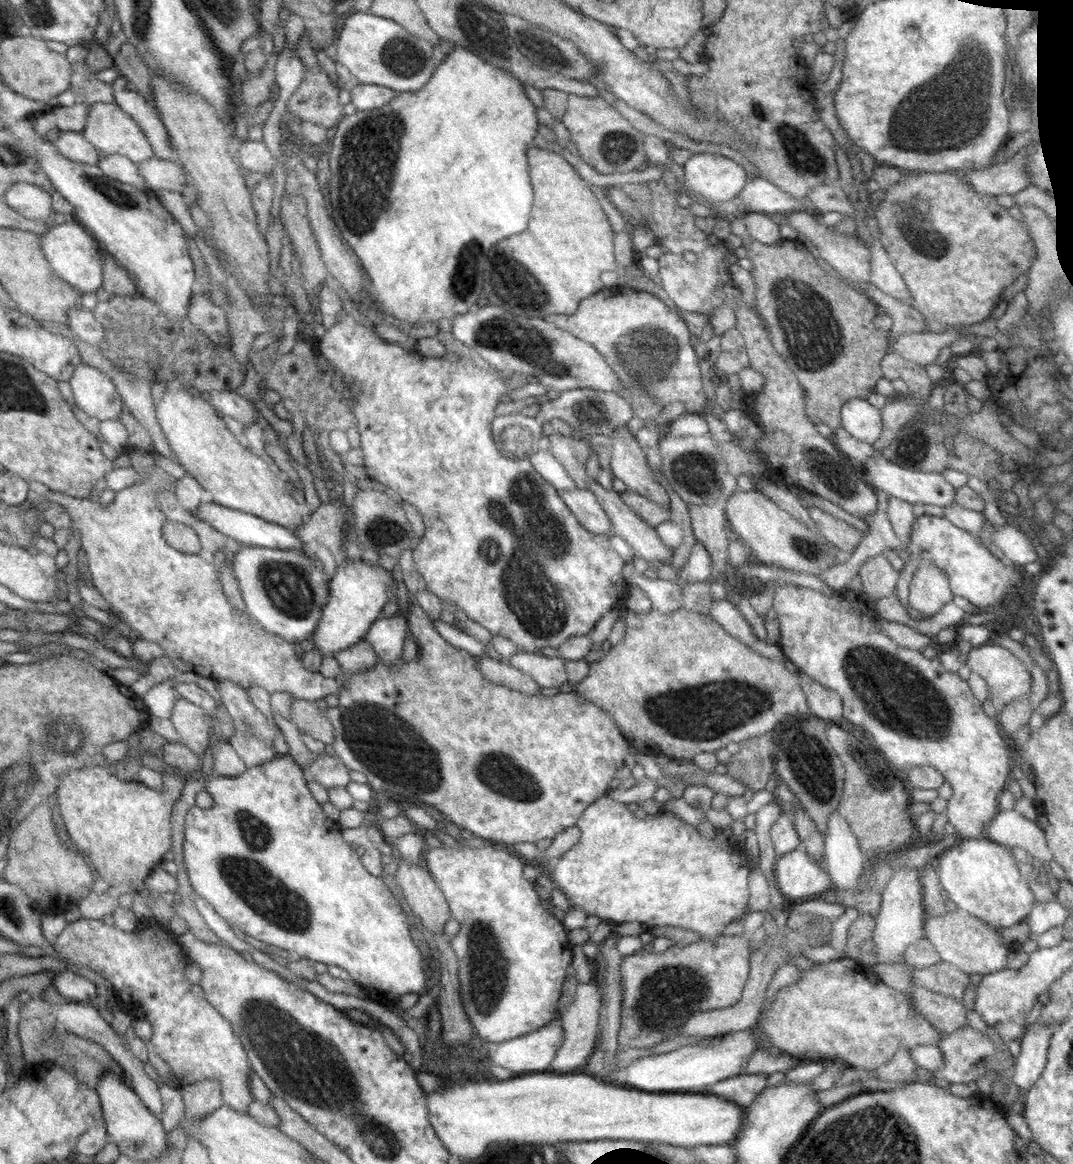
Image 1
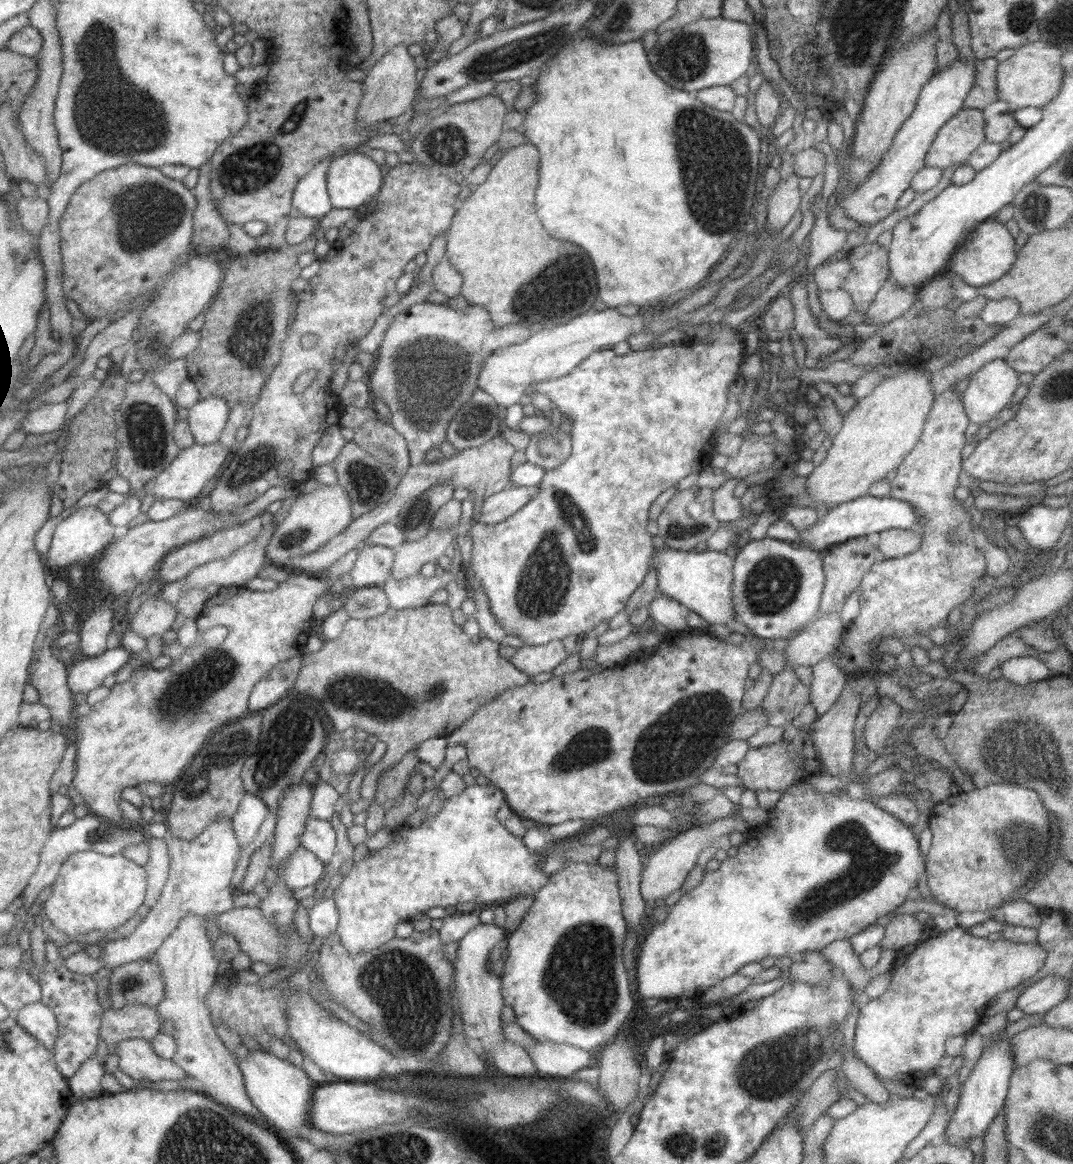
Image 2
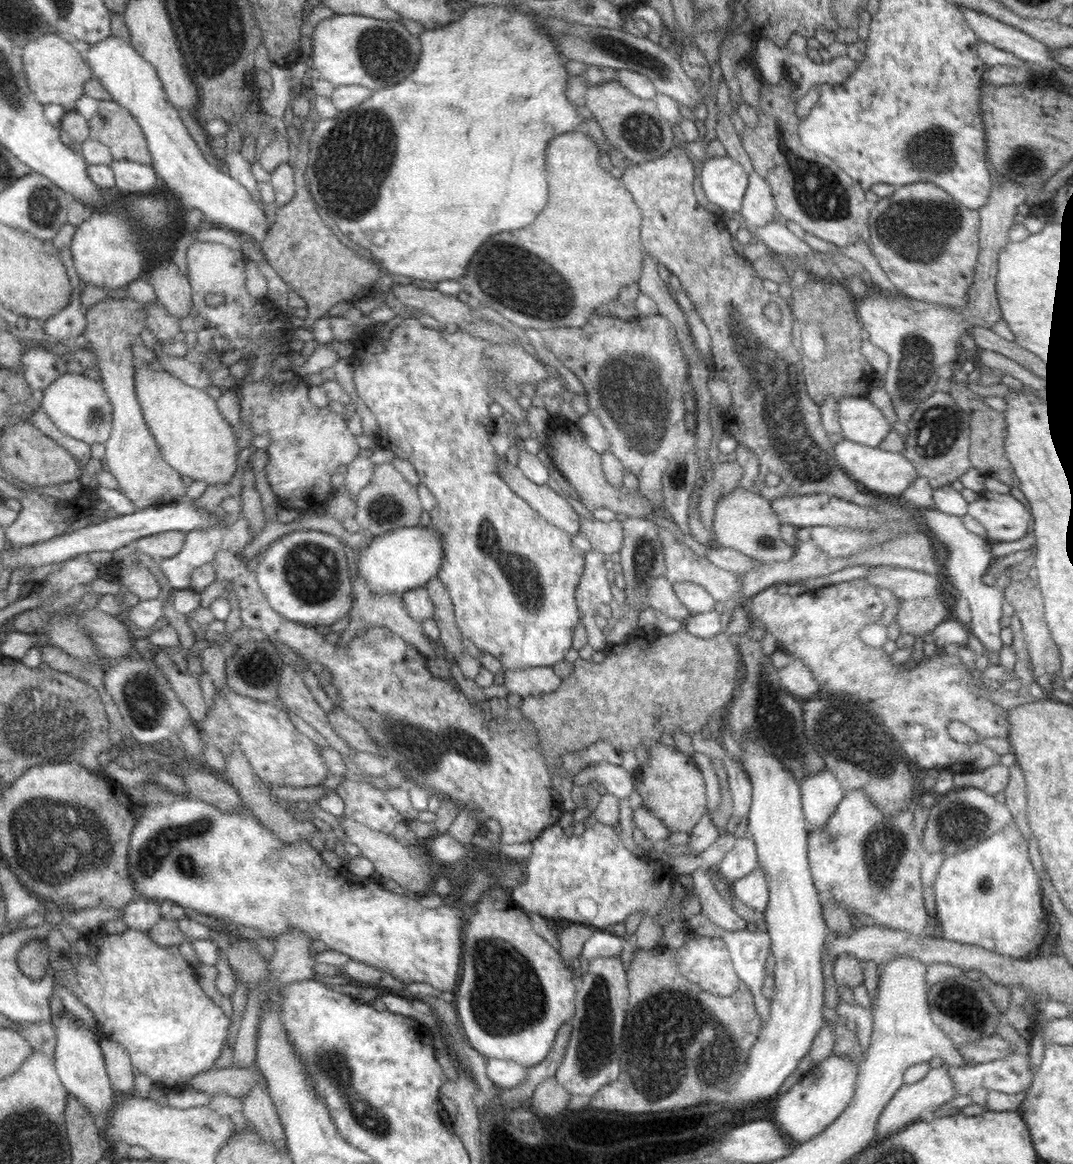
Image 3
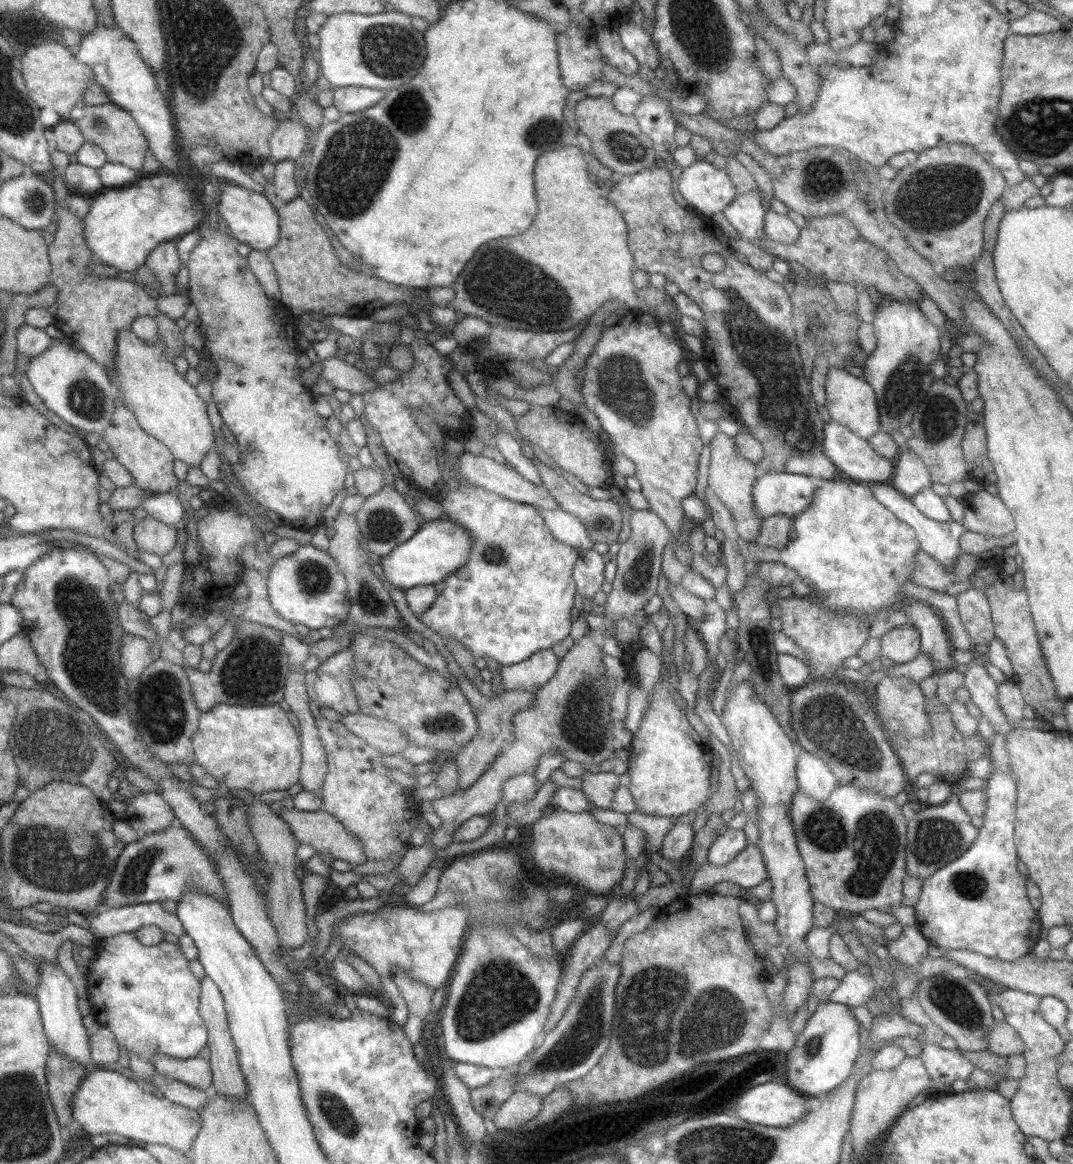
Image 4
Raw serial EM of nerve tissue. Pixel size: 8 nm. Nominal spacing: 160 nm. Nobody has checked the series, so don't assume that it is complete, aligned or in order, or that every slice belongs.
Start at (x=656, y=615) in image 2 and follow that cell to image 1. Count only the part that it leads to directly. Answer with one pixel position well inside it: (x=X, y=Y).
(x=386, y=635)

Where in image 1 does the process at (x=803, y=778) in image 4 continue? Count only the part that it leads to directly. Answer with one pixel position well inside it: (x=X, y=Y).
(x=845, y=862)

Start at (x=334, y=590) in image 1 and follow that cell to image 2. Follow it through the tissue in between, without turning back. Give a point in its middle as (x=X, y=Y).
(x=702, y=581)

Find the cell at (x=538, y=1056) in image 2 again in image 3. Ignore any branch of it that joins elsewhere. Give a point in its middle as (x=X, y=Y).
(x=501, y=1072)

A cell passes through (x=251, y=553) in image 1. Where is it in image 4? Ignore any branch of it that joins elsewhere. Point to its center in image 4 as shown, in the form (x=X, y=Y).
(x=306, y=588)

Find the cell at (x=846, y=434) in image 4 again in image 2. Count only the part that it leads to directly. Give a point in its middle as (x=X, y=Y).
(x=184, y=479)

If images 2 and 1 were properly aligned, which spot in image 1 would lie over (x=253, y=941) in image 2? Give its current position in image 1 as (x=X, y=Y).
(x=825, y=946)

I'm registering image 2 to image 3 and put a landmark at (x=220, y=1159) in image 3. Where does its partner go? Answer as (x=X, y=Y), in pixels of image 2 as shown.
(x=868, y=1154)

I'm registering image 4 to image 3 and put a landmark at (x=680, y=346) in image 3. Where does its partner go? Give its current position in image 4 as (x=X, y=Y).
(x=675, y=333)

